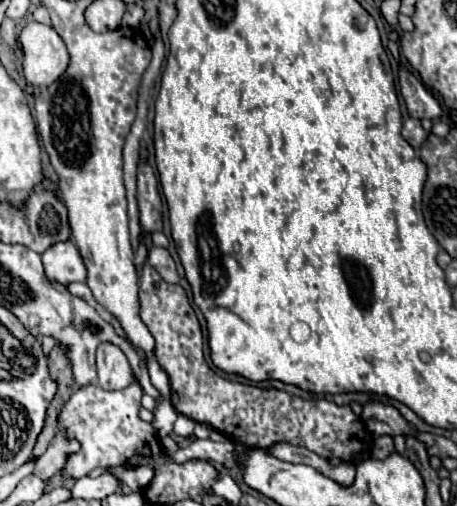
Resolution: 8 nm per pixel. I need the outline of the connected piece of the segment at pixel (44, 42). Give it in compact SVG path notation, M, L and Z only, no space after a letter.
M38 21L26 23L18 35L18 43L24 53L22 69L28 83L48 87L66 71L70 57L50 25Z

